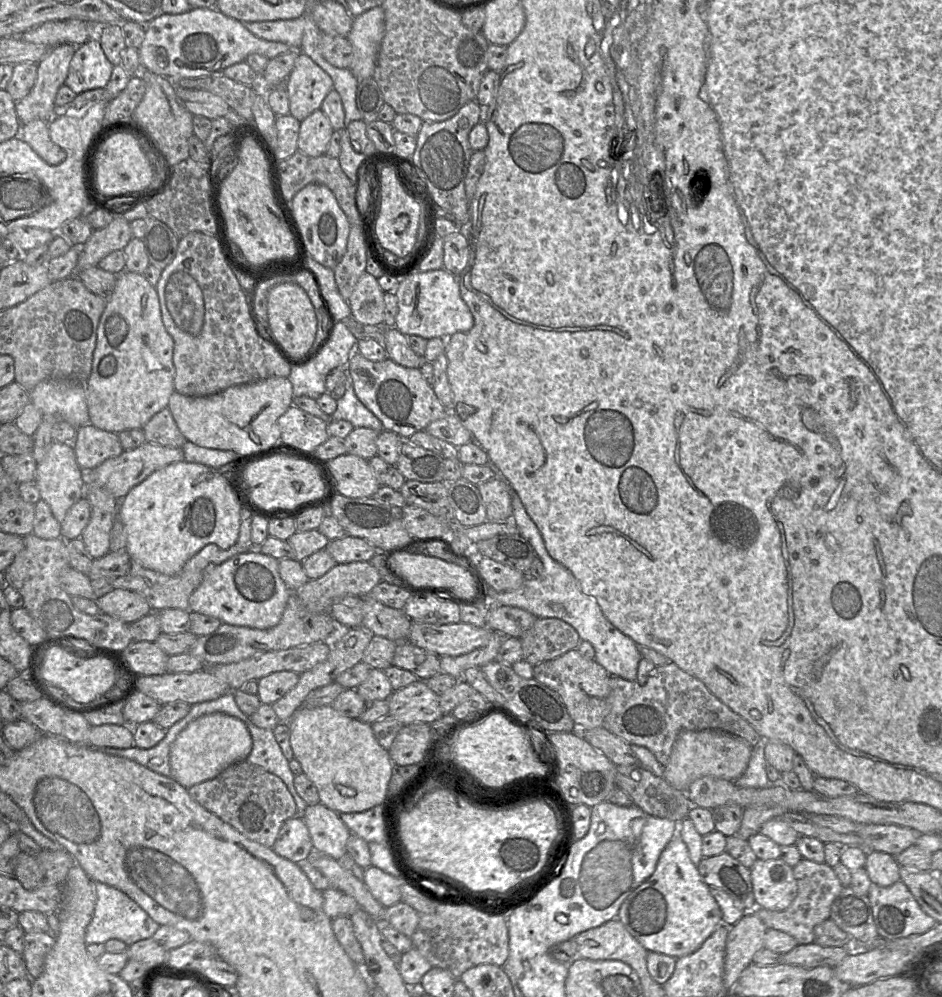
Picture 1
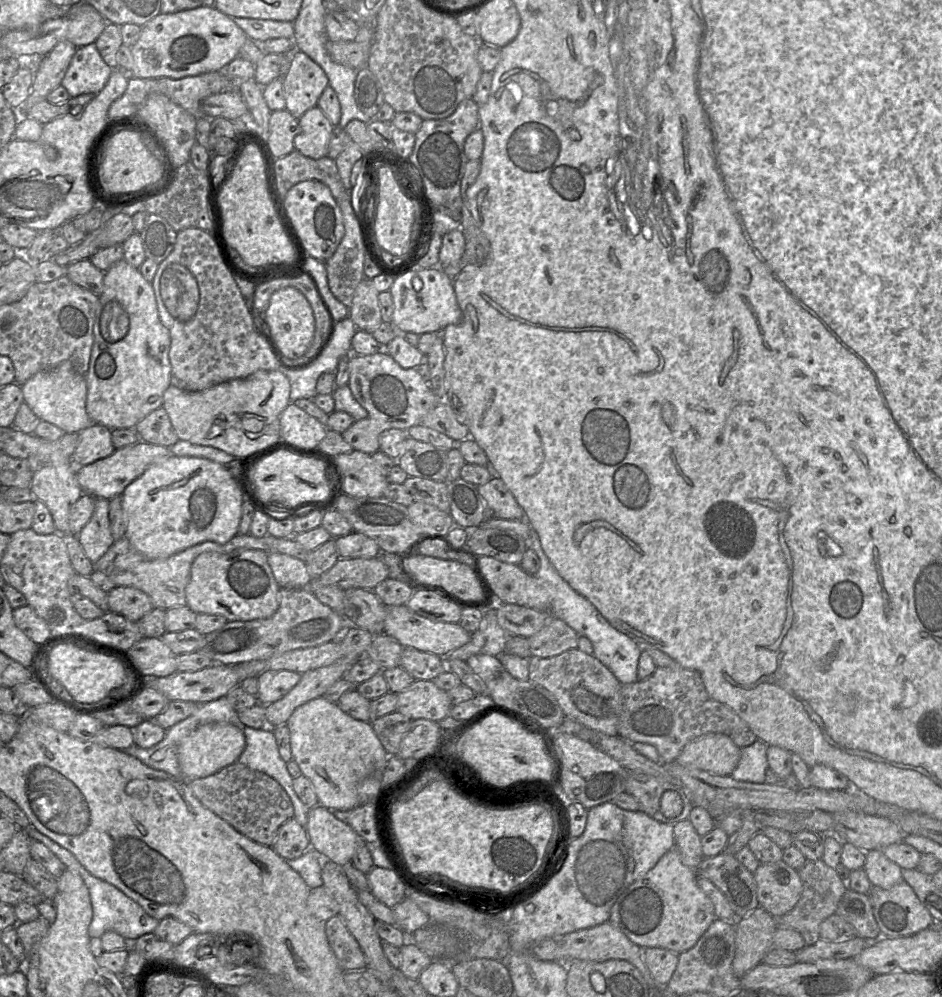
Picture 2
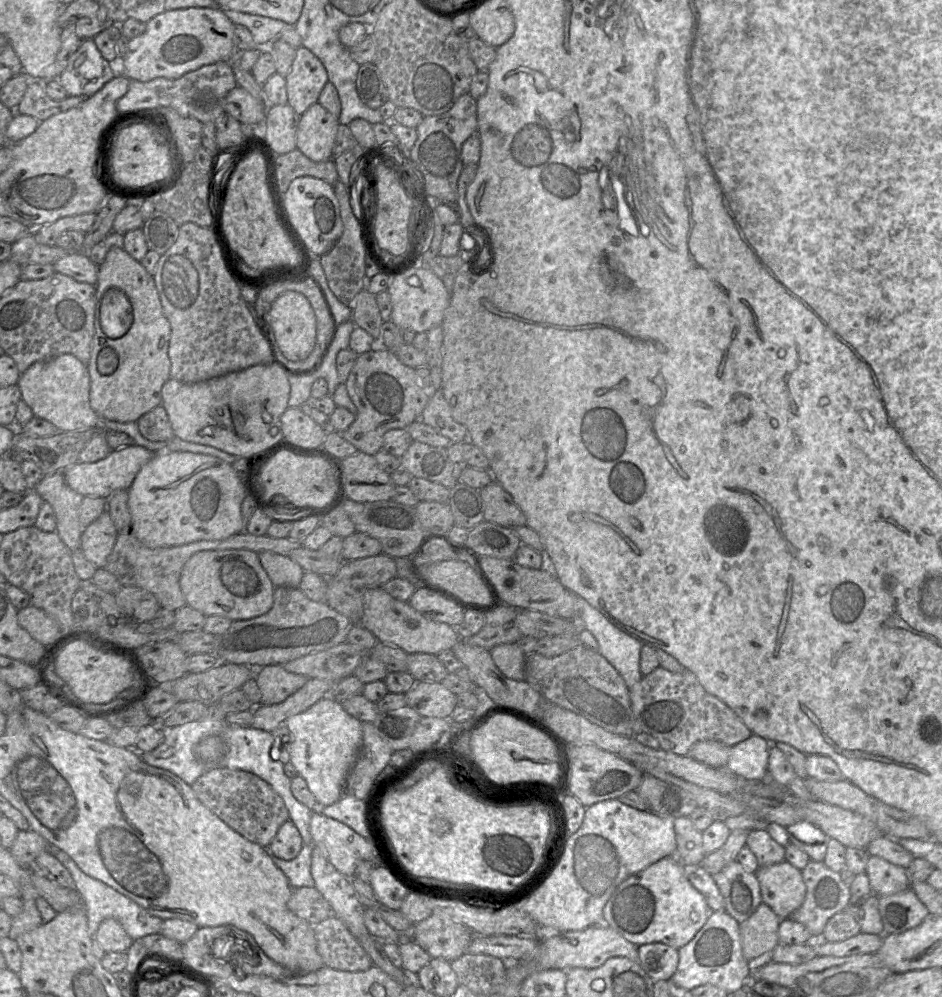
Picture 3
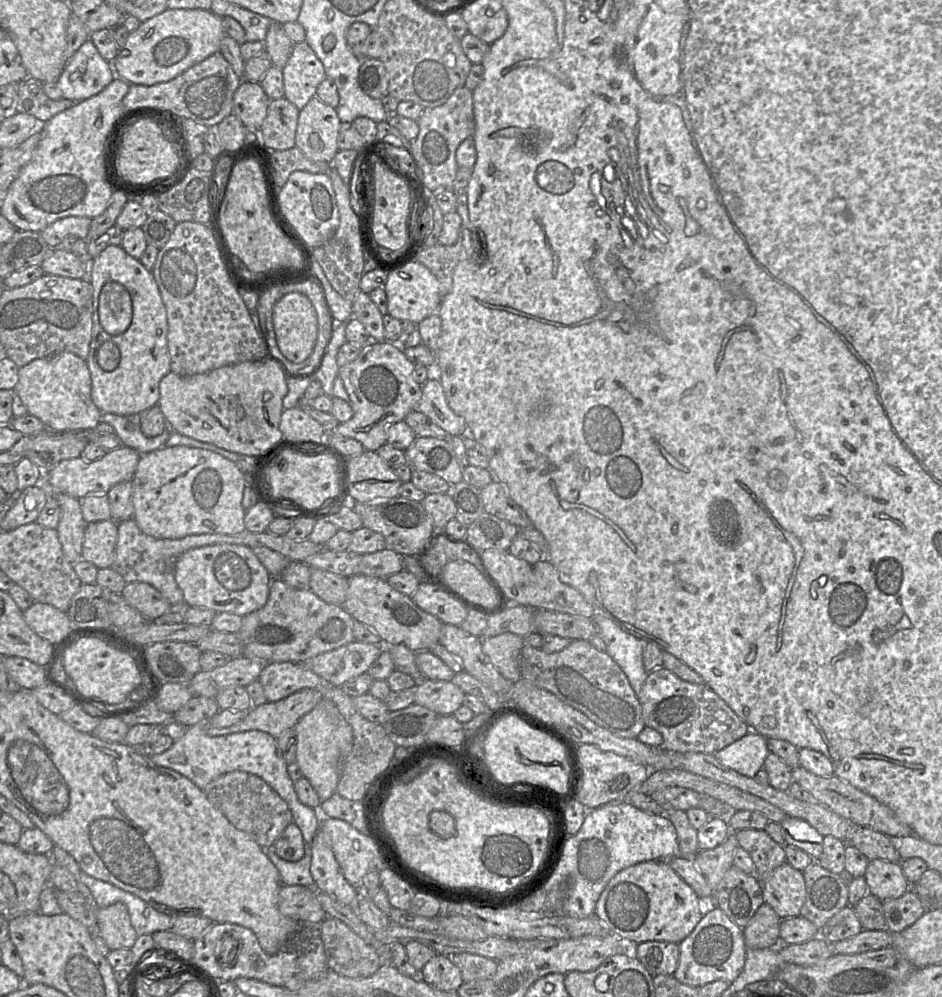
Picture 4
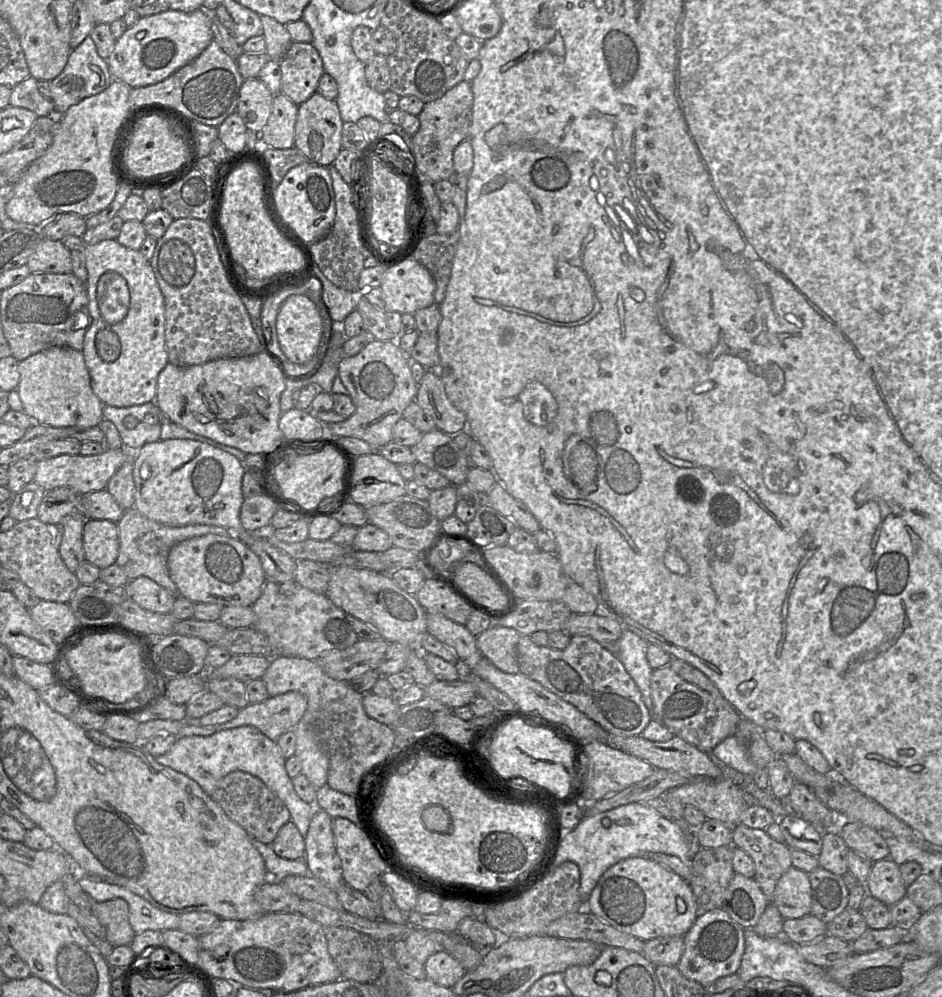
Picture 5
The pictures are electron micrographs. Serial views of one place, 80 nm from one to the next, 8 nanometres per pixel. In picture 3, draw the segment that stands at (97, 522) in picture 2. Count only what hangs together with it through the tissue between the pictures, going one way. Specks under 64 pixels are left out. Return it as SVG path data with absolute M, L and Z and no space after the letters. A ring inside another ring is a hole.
M105 510L96 520L84 528L80 549L96 568L104 568L118 536L109 511Z

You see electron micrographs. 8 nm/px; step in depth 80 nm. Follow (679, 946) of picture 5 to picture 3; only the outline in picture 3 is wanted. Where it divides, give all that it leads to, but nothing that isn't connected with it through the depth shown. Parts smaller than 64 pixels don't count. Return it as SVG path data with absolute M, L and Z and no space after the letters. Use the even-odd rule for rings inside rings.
M655 942L638 946L639 963L654 981L669 980L675 973L678 961L678 949Z

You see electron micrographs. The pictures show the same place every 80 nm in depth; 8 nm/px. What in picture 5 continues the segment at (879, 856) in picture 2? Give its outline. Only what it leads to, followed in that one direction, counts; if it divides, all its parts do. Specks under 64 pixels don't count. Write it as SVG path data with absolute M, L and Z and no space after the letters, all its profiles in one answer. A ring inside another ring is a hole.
M889 858L873 862L866 882L867 894L892 906L907 896L906 889L898 864Z

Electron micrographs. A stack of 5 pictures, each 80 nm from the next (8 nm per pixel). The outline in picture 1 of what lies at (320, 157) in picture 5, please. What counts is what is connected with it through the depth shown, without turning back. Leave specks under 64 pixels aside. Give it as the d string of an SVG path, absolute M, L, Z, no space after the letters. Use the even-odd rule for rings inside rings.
M316 110L300 122L298 150L310 157L326 155L334 129L322 110Z

